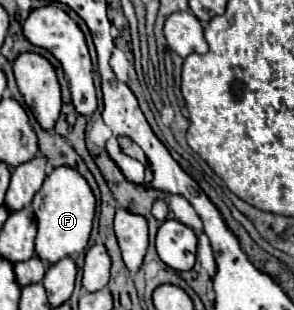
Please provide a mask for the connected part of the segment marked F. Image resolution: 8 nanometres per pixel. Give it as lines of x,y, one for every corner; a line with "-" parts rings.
67,165
55,167
51,175
45,177
41,189
35,193
31,203
37,219
37,239
35,239
35,255
49,265
57,263
63,257
75,255
87,247
93,215
95,215
95,195
85,181
85,177

